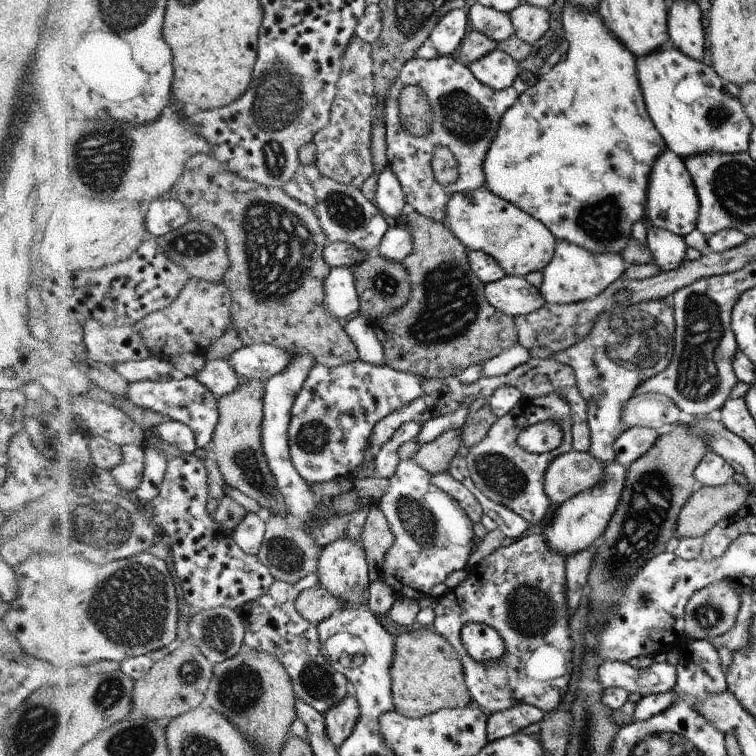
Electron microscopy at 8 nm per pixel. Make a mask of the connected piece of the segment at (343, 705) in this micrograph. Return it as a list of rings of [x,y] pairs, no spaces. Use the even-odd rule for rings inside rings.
[[[350,690],[336,706],[332,706],[325,715],[326,736],[338,748],[352,734],[360,718],[360,704]]]

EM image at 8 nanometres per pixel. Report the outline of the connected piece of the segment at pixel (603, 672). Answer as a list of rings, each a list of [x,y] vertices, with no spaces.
[[[604,661],[597,669],[599,684],[604,688],[624,688],[628,693],[639,692],[642,697],[672,691],[677,685],[676,667],[653,663],[648,669],[636,670],[624,662]]]

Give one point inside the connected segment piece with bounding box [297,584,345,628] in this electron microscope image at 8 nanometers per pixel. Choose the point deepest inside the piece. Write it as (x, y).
(317, 604)

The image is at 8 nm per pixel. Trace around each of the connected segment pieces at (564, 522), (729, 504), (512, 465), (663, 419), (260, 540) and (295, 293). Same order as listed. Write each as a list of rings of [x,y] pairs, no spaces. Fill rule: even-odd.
[[[615,460],[608,463],[605,476],[597,486],[558,506],[554,519],[543,533],[548,544],[562,553],[565,558],[572,553],[596,546],[603,537],[604,530],[607,530],[607,526],[612,522],[619,503],[622,501],[623,491],[626,489],[626,477],[627,470],[622,464]]]
[[[735,481],[718,487],[703,486],[680,510],[675,538],[700,537],[720,521],[734,516],[746,502],[748,492]]]
[[[546,393],[542,397],[524,398],[509,414],[497,420],[482,442],[469,449],[465,460],[472,483],[486,498],[512,510],[528,525],[541,522],[552,503],[545,490],[547,470],[558,456],[573,450],[570,412],[568,404],[553,393]],[[548,418],[554,420],[563,431],[560,447],[540,455],[524,451],[518,444],[517,435],[526,424],[534,425]]]
[[[658,394],[635,395],[623,406],[621,422],[626,429],[633,427],[662,428],[666,424],[675,424],[679,421],[680,410],[672,400]]]
[[[250,513],[240,524],[240,527],[232,532],[236,543],[250,555],[258,555],[263,548],[267,536],[267,515]]]
[[[206,153],[196,154],[188,162],[184,176],[168,197],[187,204],[194,220],[214,224],[227,235],[232,267],[225,282],[233,295],[233,324],[245,346],[265,343],[288,351],[307,349],[317,365],[326,367],[340,367],[359,360],[358,348],[346,328],[341,328],[338,319],[323,306],[324,282],[331,267],[323,258],[328,239],[314,209],[288,196],[282,188],[270,188],[242,178],[228,170],[216,156]]]

